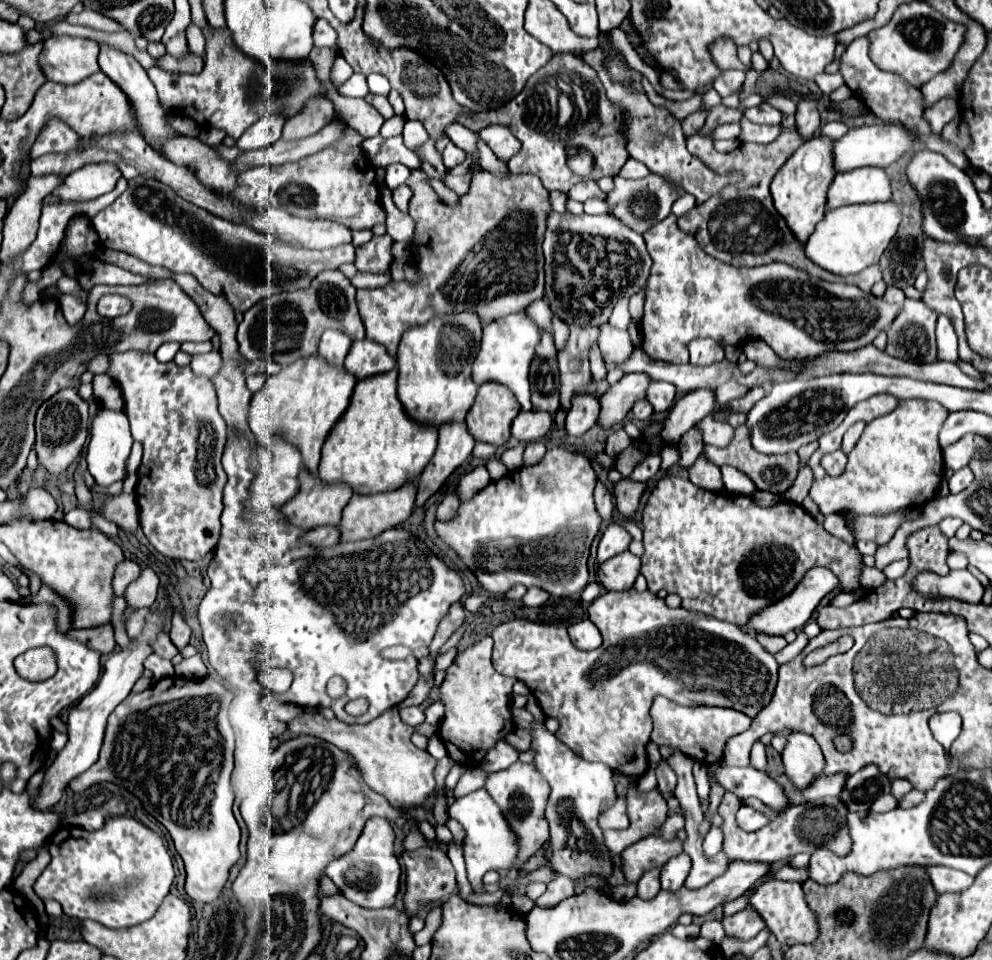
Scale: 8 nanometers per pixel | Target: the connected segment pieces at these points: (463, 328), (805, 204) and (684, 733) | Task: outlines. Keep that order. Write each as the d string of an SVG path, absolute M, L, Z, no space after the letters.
M471 314L441 316L427 322L427 326L405 332L397 350L397 396L409 418L425 426L465 420L477 396L477 386L471 380L471 360L479 352L481 334L481 320Z
M815 136L813 140L801 144L797 152L781 166L777 176L771 182L771 198L777 212L785 218L787 226L791 228L793 236L799 242L807 242L811 232L815 230L817 222L827 212L827 188L835 178L833 156L831 156L833 140Z
M655 698L651 704L651 720L653 720L653 732L651 740L657 740L657 744L667 744L683 754L687 754L693 760L699 760L705 766L717 764L723 756L723 746L727 738L743 732L749 728L751 718L737 710L727 708L709 708L709 706L677 706L675 702L667 698Z

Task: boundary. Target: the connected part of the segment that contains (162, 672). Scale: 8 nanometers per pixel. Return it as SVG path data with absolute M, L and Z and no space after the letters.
M151 654L147 660L145 660L145 668L151 670L155 674L155 680L161 680L161 678L167 678L167 676L173 676L173 664L157 654Z

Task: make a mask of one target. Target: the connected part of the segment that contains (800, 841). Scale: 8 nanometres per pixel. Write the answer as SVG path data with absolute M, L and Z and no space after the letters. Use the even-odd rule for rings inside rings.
M725 792L721 798L721 804L717 812L723 816L723 852L733 860L763 860L763 862L785 862L793 858L795 854L807 852L813 854L817 848L829 848L831 852L839 856L847 856L843 852L843 820L847 820L847 806L843 806L841 798L819 798L809 800L799 806L793 806L781 814L777 814L767 826L755 832L745 832L737 826L735 812L739 808L739 800L735 794ZM817 828L819 828L819 846L817 846Z

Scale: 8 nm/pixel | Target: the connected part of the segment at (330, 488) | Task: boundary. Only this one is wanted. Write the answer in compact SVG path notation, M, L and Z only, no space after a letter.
M301 470L297 480L299 480L299 492L287 504L283 504L283 508L281 508L283 518L289 524L301 528L303 532L309 532L309 530L319 528L319 526L337 526L339 520L341 520L343 508L347 506L349 498L353 496L351 488L347 484L341 484L341 482L325 484L317 476L309 474L307 470Z

